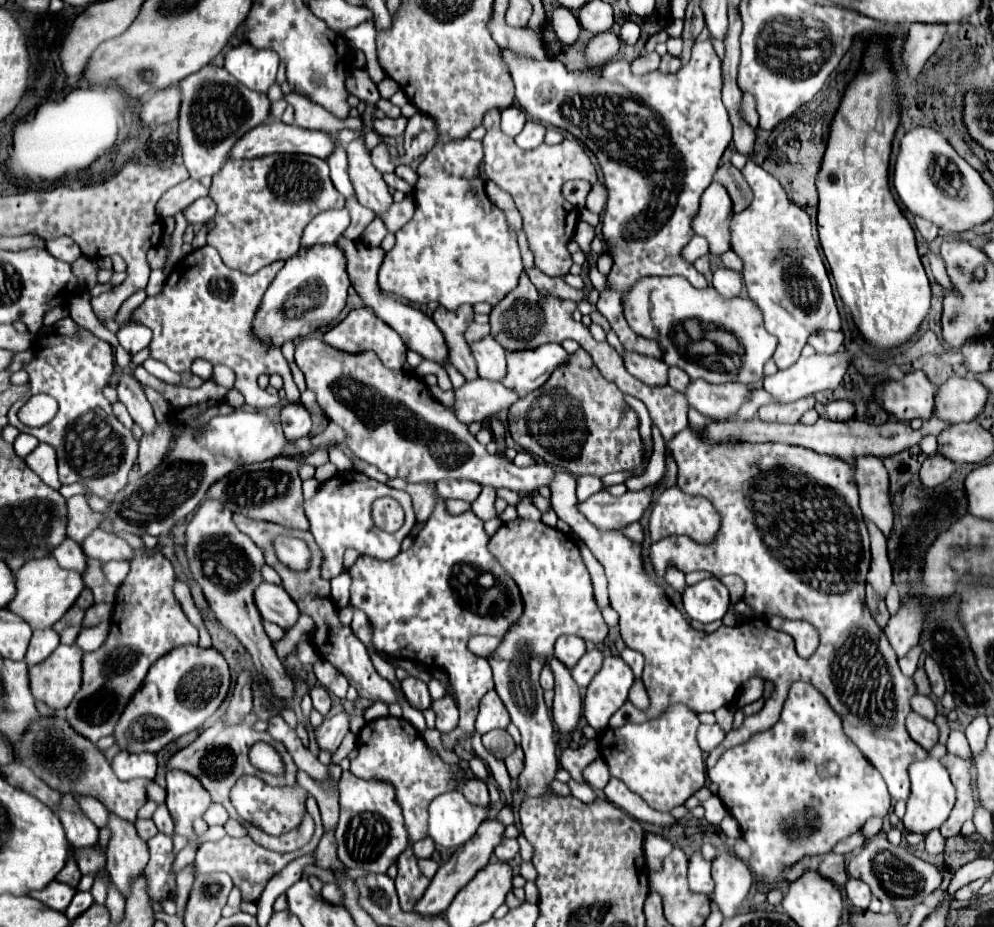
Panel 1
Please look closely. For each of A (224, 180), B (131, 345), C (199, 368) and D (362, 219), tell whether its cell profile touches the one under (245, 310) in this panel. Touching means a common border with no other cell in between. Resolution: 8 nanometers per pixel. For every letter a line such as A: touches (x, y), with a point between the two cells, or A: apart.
A: touches (239, 269)
B: touches (148, 327)
C: touches (201, 358)
D: apart

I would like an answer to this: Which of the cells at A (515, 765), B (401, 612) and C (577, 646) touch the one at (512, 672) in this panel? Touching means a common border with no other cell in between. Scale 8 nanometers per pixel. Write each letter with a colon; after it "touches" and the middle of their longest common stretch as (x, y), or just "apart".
A: touches (523, 762)
B: touches (513, 580)
C: touches (563, 635)

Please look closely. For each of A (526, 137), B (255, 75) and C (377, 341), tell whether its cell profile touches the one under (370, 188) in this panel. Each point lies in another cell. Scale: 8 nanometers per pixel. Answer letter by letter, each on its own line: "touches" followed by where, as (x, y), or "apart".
A: apart
B: apart
C: apart

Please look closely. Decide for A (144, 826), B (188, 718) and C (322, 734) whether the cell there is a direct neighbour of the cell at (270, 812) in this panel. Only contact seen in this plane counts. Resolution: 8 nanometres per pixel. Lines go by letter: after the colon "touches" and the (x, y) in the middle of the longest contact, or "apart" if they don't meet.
A: apart
B: apart
C: apart

